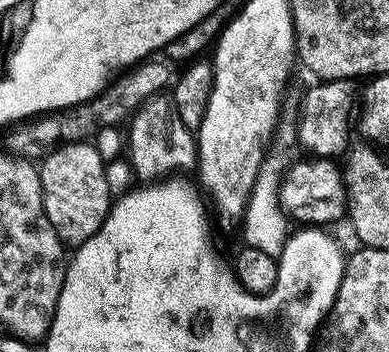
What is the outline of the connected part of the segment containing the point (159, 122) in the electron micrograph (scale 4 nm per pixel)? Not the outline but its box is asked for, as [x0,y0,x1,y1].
[127,92,197,180]

